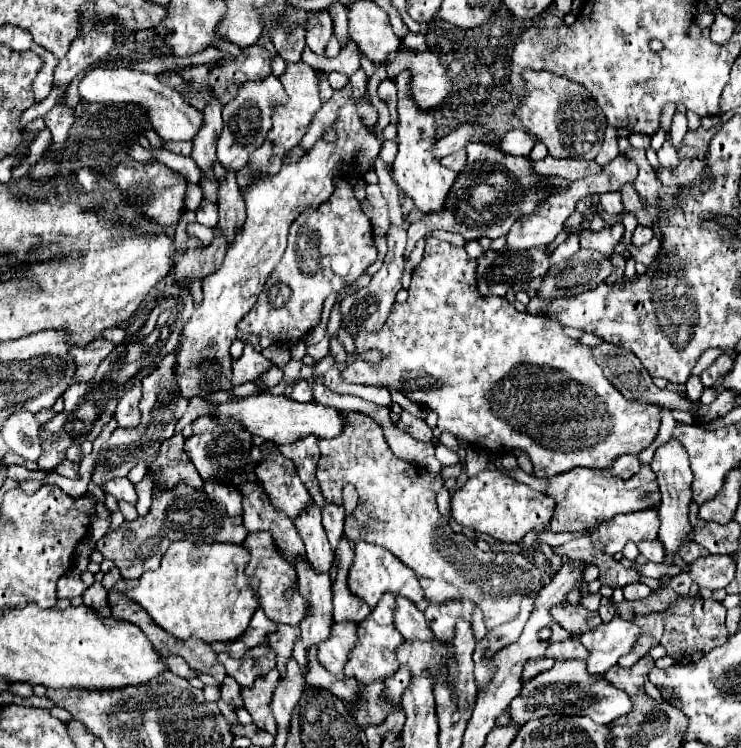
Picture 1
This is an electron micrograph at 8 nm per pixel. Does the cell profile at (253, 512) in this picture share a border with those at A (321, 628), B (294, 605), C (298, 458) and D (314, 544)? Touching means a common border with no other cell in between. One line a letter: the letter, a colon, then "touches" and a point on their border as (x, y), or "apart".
A: touches (297, 555)
B: touches (274, 543)
C: apart
D: touches (300, 537)

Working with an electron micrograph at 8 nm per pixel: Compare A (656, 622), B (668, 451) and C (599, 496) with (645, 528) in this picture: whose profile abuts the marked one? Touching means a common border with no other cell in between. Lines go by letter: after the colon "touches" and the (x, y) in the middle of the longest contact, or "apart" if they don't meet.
A: apart
B: touches (659, 525)
C: touches (622, 513)

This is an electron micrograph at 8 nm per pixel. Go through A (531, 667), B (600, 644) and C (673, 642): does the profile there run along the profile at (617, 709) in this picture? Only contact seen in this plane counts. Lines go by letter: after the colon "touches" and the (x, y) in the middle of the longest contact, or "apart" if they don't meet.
A: touches (539, 673)
B: touches (589, 673)
C: apart

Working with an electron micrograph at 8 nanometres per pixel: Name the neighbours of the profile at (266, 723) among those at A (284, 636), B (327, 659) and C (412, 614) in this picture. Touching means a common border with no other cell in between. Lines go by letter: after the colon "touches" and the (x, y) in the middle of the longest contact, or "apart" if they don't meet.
A: touches (278, 671)
B: apart
C: apart

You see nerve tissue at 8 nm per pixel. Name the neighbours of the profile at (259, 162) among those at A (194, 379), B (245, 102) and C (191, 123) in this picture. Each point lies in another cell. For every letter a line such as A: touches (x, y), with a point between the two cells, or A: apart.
A: touches (263, 176)
B: touches (271, 123)
C: apart

